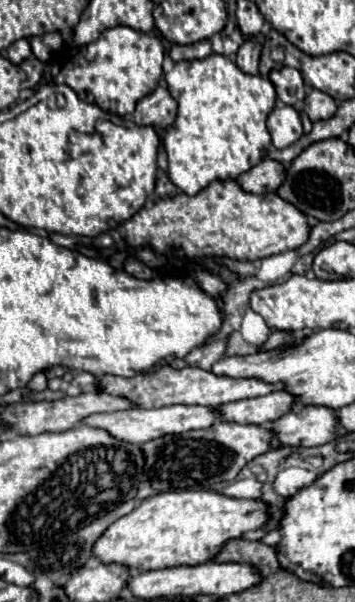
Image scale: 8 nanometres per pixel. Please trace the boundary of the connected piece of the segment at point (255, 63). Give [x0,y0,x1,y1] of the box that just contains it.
[237,39,261,75]

